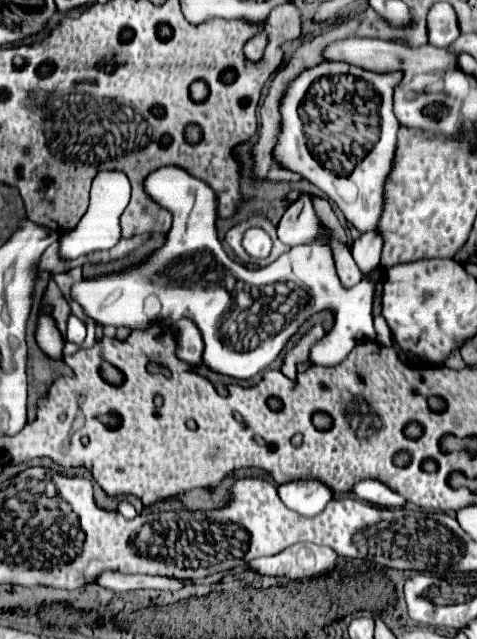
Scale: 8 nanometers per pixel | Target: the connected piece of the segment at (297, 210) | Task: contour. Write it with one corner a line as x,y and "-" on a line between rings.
301,196
285,210
277,228
277,236
283,243
293,247
312,242
321,228
321,220
313,210
311,198

